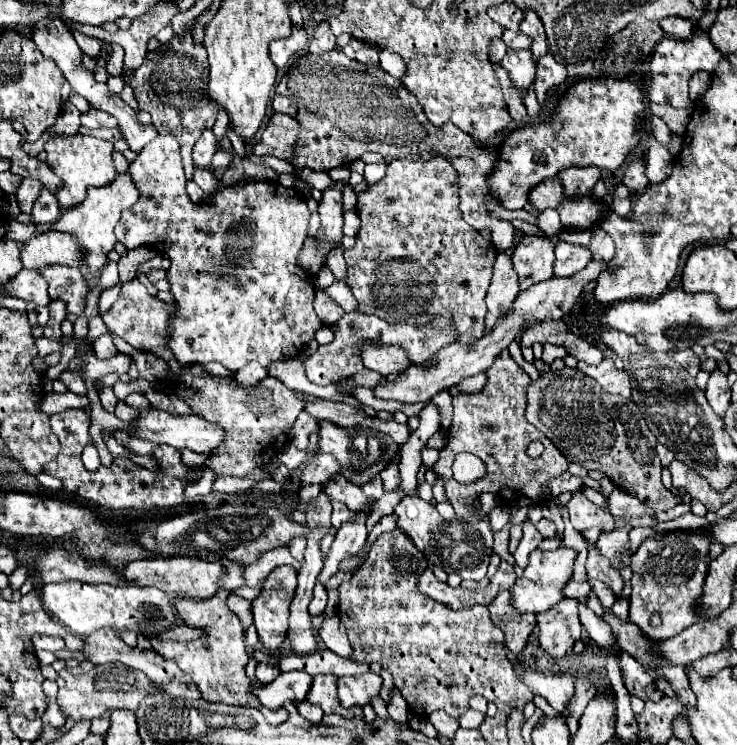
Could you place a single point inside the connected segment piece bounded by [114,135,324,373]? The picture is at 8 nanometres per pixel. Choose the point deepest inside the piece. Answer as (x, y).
(241, 296)

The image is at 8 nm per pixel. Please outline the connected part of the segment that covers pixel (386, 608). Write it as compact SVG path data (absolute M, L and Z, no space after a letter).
M396 529L392 557L370 557L338 587L338 615L348 631L354 661L380 663L388 669L412 713L420 717L442 709L458 719L468 709L472 695L484 695L506 715L512 709L522 709L534 695L514 675L506 655L504 633L492 623L488 607L475 605L456 613L420 595L416 583L420 571L426 569L428 559L416 551L404 531Z

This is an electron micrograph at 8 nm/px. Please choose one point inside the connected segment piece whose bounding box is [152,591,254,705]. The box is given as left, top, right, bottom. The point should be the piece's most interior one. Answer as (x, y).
(218, 670)

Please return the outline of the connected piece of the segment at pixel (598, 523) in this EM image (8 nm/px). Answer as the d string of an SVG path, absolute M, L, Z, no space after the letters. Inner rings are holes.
M576 491L572 495L572 499L566 503L566 509L570 513L570 523L580 533L590 529L590 527L602 527L606 531L614 529L614 519L612 519L610 511L606 511L604 507L594 505L580 491Z

